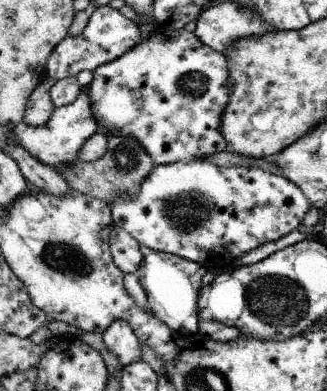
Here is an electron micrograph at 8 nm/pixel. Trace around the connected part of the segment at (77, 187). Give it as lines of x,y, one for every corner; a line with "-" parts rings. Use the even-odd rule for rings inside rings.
110,134
107,137
105,154
94,162
74,162
65,170
56,171
68,185
68,188
79,193
94,196
109,203
120,194
139,194
141,182
154,167
150,155
143,146
131,136

